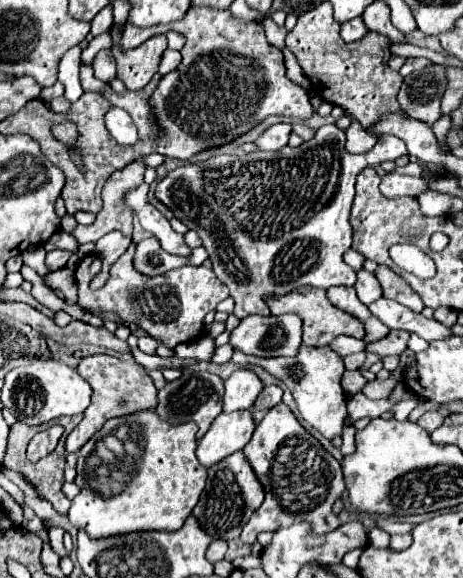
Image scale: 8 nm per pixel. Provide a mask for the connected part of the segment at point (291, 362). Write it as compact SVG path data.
M302 345L300 353L296 357L272 357L272 359L260 359L260 357L244 355L242 351L234 351L232 361L240 363L240 365L248 365L248 363L260 365L268 373L282 379L290 387L290 391L298 403L300 415L312 427L316 427L326 439L334 439L342 433L344 419L346 419L348 411L346 411L346 395L340 387L340 379L342 379L342 373L346 369L344 369L342 359L330 347L306 347L306 345Z

